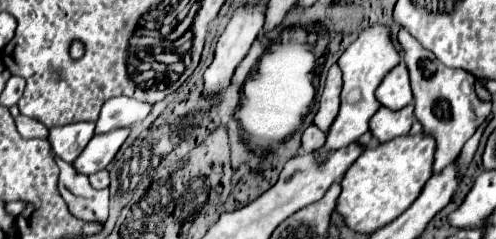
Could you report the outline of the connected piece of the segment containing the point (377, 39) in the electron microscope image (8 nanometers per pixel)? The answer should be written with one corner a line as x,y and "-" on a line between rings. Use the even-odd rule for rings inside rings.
386,25
366,27
358,35
358,39
342,53
342,57
338,59
338,65
344,73
342,103
340,103
338,117
334,119
334,123
330,125
330,129
326,133
326,143
314,151
316,163
324,163
332,151
358,141
368,131
368,121
380,107
380,103
374,97
374,91
380,85
380,81
386,77
386,73
392,71
398,63
400,63
400,55
392,45
390,27
386,27

